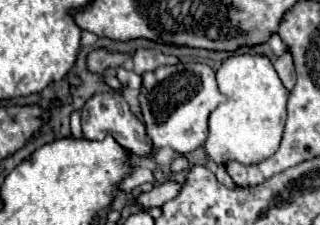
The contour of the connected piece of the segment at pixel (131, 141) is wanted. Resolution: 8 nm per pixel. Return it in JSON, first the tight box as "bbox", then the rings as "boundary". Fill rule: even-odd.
{"bbox":[82,91,152,157],"boundary":[[[108,91],[98,93],[86,101],[82,107],[82,131],[86,139],[104,139],[106,135],[112,135],[132,157],[148,157],[152,153],[152,143],[146,135],[144,123],[130,111],[130,105],[122,97],[120,91]]]}

